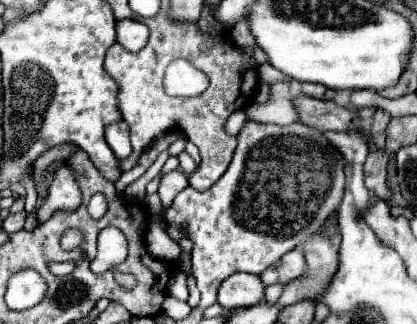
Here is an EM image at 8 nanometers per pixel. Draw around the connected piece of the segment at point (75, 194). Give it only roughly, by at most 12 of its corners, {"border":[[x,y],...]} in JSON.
{"border":[[55,172],[37,220],[47,222],[55,210],[75,210],[81,190],[73,172]]}

